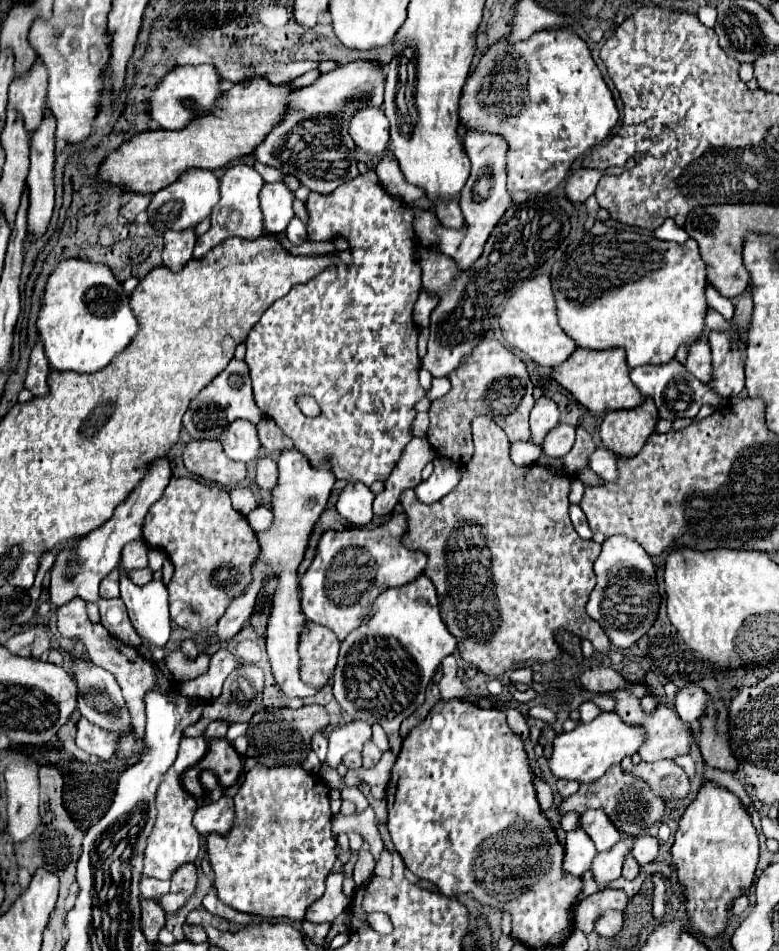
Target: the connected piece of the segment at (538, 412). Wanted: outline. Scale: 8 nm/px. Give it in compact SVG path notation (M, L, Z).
M540 397L530 413L530 427L532 427L532 443L540 445L544 443L544 437L548 431L552 431L558 425L560 413L556 403L550 397Z

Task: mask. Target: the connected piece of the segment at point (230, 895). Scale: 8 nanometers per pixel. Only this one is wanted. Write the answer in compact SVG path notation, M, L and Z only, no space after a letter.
M254 765L244 779L244 785L234 797L236 819L230 833L210 833L208 859L214 871L214 887L218 897L248 915L262 917L286 917L290 921L302 921L306 909L324 893L326 875L332 871L336 861L336 839L330 831L332 811L328 803L328 785L318 777L306 773L300 765L266 767Z

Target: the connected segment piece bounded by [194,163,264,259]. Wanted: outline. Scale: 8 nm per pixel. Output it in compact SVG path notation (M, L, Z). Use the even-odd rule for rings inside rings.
M234 163L226 169L224 177L220 179L220 201L212 209L212 227L208 233L200 235L194 247L194 259L202 259L212 247L220 245L228 237L242 237L242 239L258 239L262 235L262 211L258 193L262 189L262 177L244 163Z

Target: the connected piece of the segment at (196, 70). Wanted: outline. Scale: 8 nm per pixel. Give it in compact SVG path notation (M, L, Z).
M214 65L174 67L162 77L162 81L156 85L152 95L148 97L150 117L162 129L182 129L190 123L190 119L194 119L200 113L210 111L216 105L216 99L220 97L218 85L220 85L220 75Z

